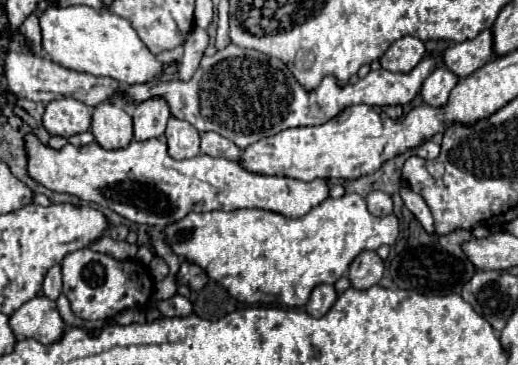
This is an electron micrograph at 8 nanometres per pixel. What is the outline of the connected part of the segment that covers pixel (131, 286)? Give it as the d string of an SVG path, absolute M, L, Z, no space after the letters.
M83 248L63 258L61 272L63 294L69 298L73 314L87 322L113 318L127 308L141 308L151 296L151 280L145 268L135 260L115 260L113 256Z

